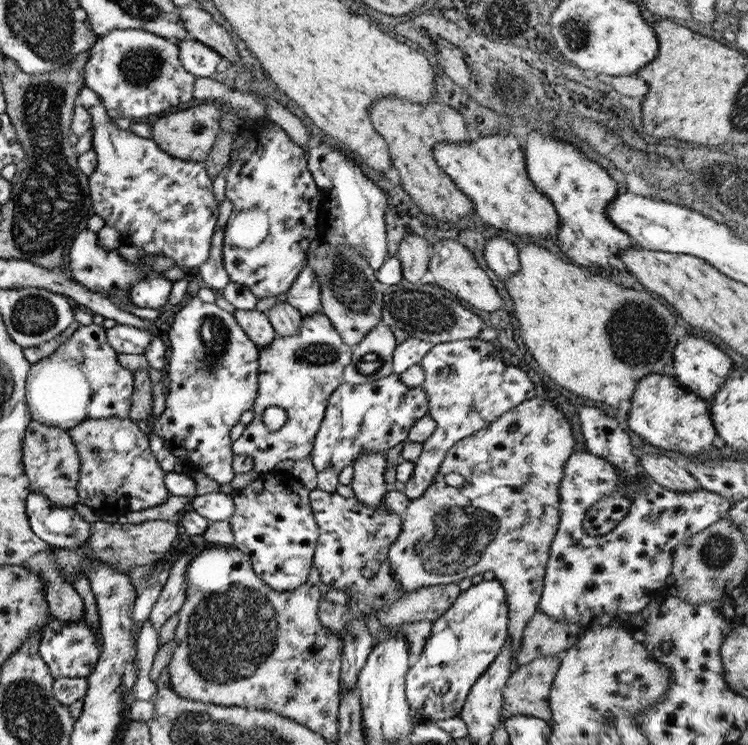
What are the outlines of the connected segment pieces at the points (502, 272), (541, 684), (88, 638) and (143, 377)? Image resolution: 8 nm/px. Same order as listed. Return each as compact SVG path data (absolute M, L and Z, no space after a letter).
M490 237L482 247L483 260L497 277L506 279L519 268L518 249L508 239Z
M562 653L539 657L527 664L515 665L511 669L507 682L502 688L502 708L507 715L532 716L533 718L540 718L549 722L551 716L548 701L549 691Z
M85 614L76 621L51 619L44 627L38 644L38 655L47 665L51 678L86 678L99 658L100 638L99 633L92 631L94 626L85 622Z
M137 368L132 371L133 374L133 394L131 394L131 404L128 419L139 425L146 427L146 422L151 411L151 382L148 371L143 368Z

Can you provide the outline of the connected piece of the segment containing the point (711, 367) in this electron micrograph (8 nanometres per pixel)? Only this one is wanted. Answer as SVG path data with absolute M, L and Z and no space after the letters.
M686 334L675 343L670 374L689 392L693 392L701 400L709 402L715 392L719 390L719 386L727 380L727 374L732 367L730 359L714 344L697 335Z

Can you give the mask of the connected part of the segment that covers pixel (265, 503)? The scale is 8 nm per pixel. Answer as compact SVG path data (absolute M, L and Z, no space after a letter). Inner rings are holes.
M271 470L258 474L245 487L232 493L234 509L228 518L233 537L231 548L246 554L255 576L273 590L293 590L308 579L318 537L317 525L308 506L308 492L309 488L303 487L292 472Z

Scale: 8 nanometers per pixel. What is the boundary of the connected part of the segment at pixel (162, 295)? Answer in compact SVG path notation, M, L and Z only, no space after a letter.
M159 274L149 275L130 286L126 300L137 308L156 309L168 302L171 285L171 281Z

